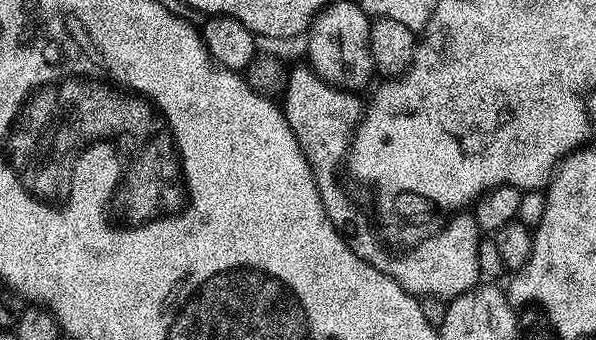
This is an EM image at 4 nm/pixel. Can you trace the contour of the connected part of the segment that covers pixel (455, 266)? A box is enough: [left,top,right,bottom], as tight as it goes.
[281,67,481,303]

